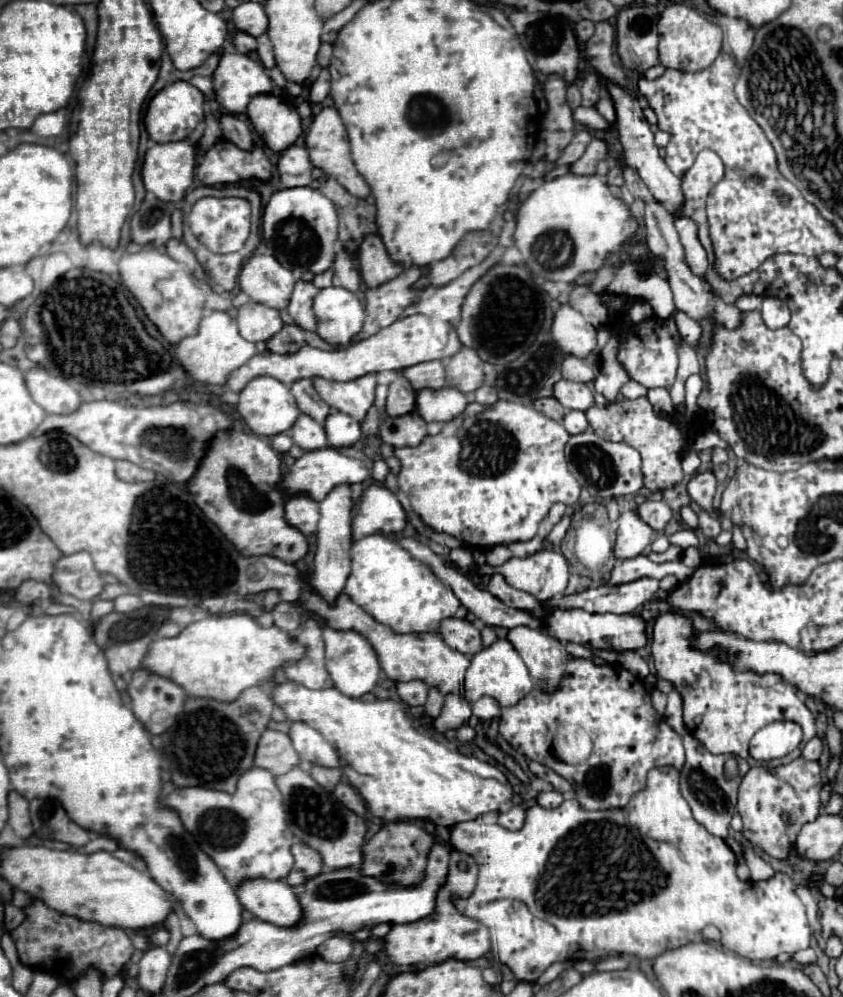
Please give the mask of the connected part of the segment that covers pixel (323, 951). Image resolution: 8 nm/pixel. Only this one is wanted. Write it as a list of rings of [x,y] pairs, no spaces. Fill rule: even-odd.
[[[331,937],[317,947],[317,955],[329,963],[341,963],[349,959],[351,951],[353,951],[353,941],[343,937]]]

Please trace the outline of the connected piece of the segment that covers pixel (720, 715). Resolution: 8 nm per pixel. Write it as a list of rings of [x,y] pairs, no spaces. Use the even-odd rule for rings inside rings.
[[[665,611],[655,619],[653,625],[653,641],[651,641],[651,657],[657,669],[657,677],[667,679],[683,697],[683,719],[693,737],[697,737],[711,753],[737,755],[747,759],[753,767],[777,767],[797,759],[805,747],[805,743],[817,735],[815,717],[805,707],[805,703],[797,697],[797,689],[787,683],[781,675],[775,673],[753,673],[753,671],[735,671],[731,663],[731,655],[723,649],[701,651],[695,647],[697,629],[691,619],[679,611]],[[755,683],[779,683],[777,687],[765,687]],[[775,721],[797,721],[803,729],[801,745],[791,751],[791,755],[775,761],[755,761],[749,757],[749,741],[757,733],[757,729],[775,723]]]

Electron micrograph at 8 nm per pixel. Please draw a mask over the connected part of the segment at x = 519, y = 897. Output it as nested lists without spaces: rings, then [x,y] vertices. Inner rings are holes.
[[[675,767],[651,769],[645,789],[635,793],[629,805],[617,811],[587,811],[577,799],[569,799],[555,809],[541,805],[529,807],[525,825],[519,831],[501,827],[497,819],[498,813],[491,812],[453,827],[455,837],[451,831],[449,843],[457,851],[471,855],[479,865],[473,893],[465,899],[453,899],[453,905],[461,915],[485,923],[499,961],[507,965],[519,981],[537,981],[539,975],[557,961],[597,961],[609,953],[653,959],[667,949],[701,939],[701,931],[707,925],[715,925],[721,931],[723,947],[751,961],[775,961],[783,951],[795,953],[811,945],[805,905],[795,895],[793,881],[779,871],[765,881],[741,881],[735,873],[737,857],[731,847],[693,819],[679,791],[679,771]],[[499,899],[525,903],[527,911],[545,923],[491,923],[507,921],[503,913],[495,913],[493,905]]]

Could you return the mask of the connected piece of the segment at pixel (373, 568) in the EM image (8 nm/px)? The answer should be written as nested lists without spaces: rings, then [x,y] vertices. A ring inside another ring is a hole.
[[[367,535],[353,543],[351,549],[351,573],[349,581],[343,589],[357,605],[361,605],[369,615],[373,615],[379,623],[391,627],[395,633],[421,633],[421,631],[437,631],[441,619],[453,617],[457,607],[461,605],[459,599],[453,595],[449,585],[445,585],[431,569],[429,565],[417,561],[411,557],[407,549],[401,549],[401,545],[389,537],[389,535]]]

